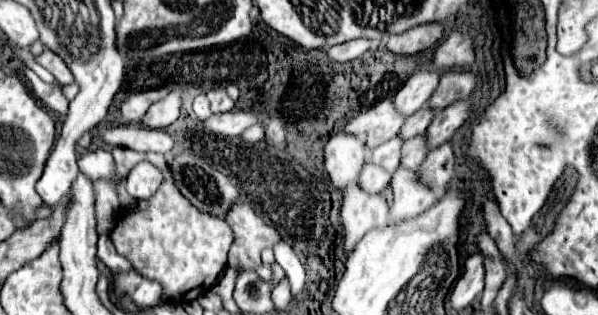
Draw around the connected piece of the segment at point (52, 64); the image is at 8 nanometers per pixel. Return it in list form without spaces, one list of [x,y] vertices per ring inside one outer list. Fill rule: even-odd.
[[[44,49],[44,51],[36,57],[36,63],[40,63],[42,67],[46,67],[46,69],[48,69],[60,83],[64,83],[64,85],[68,85],[68,83],[74,81],[74,77],[72,77],[72,73],[68,71],[66,63],[64,63],[56,53],[52,53],[50,49]]]

